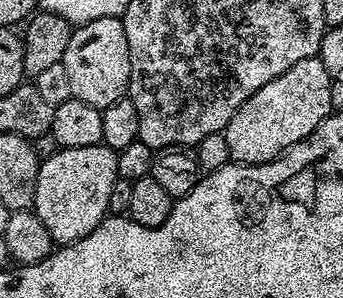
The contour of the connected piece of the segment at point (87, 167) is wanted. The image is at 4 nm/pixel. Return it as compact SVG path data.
M110 146L58 149L55 156L42 161L31 209L43 220L54 243L77 242L109 214L111 184L115 184L117 178L117 151Z

